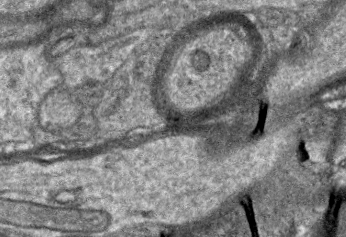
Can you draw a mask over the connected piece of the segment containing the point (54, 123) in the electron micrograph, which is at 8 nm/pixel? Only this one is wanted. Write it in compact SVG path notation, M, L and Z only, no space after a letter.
M65 88L49 92L41 102L37 124L48 131L59 131L73 126L84 112L84 107Z

